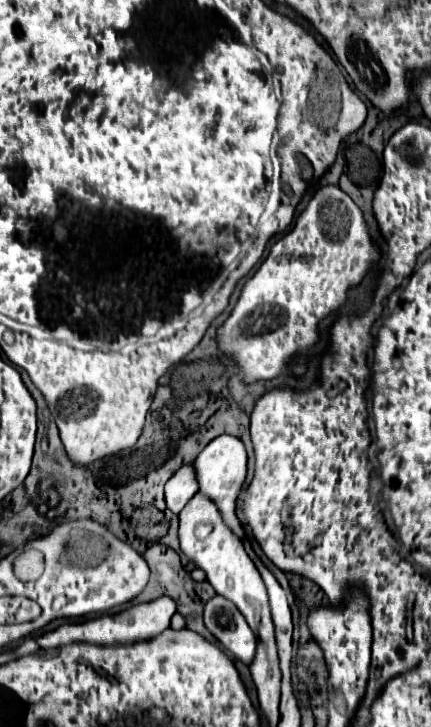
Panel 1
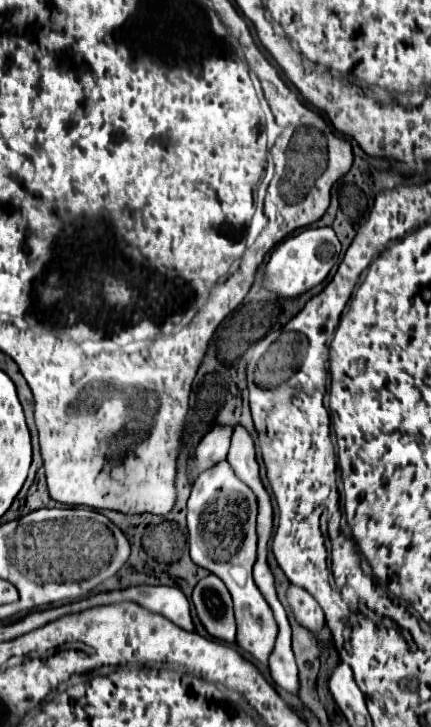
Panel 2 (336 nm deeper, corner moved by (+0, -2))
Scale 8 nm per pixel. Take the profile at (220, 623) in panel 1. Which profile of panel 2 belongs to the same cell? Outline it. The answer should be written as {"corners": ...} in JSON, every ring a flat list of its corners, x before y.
{"corners":[[208,575,198,581,192,593,196,613,206,631,226,643,236,641,236,623,232,613,232,597,216,575]]}

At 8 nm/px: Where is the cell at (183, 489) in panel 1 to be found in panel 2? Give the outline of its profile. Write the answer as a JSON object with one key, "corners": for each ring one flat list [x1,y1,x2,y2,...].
{"corners":[[218,423,216,427,212,427,212,431,208,431,208,435,204,435,204,439,198,443,196,455,194,455,196,473,202,473,202,471,210,469,214,463,226,459,232,431,234,431,232,425]]}

